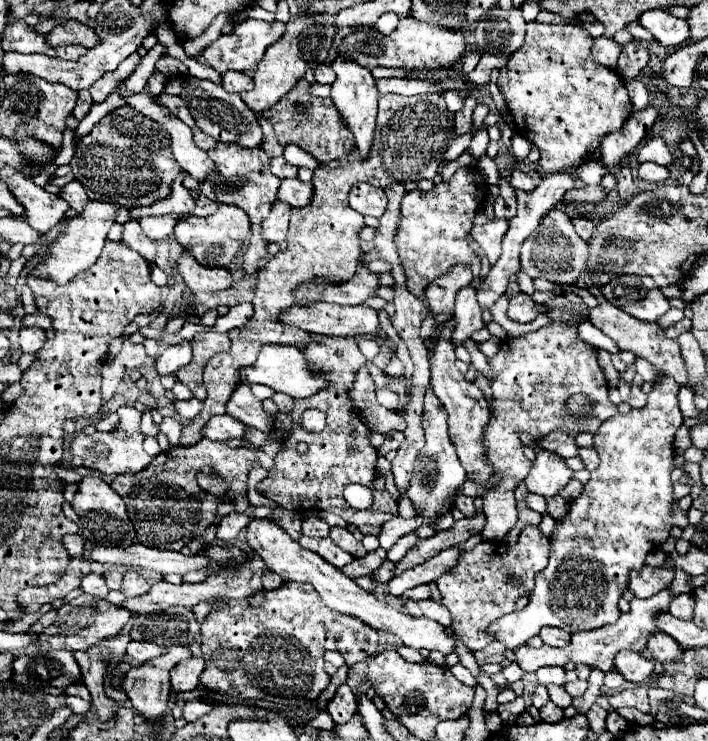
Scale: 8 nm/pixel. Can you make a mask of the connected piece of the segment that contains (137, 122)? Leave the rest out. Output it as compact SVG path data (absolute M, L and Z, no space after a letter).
M131 106L109 112L81 138L71 170L83 184L89 200L107 200L127 208L145 208L169 198L173 180L183 172L171 154L171 140L163 126L143 118Z

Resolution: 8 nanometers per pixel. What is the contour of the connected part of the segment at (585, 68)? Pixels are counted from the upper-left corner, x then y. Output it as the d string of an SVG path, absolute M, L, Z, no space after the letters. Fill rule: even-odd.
M527 24L527 36L523 48L515 52L509 62L499 70L497 86L507 102L507 108L515 122L515 132L537 144L541 150L539 166L547 172L569 172L581 164L583 154L589 148L599 146L601 138L623 126L633 112L625 82L611 70L595 64L591 58L591 34L581 26L571 24Z

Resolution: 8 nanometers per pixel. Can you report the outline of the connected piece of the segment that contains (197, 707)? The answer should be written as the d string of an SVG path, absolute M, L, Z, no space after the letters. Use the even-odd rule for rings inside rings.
M197 698L197 700L191 700L185 704L183 718L187 722L195 722L197 718L201 718L207 712L211 712L211 704L207 704L207 698Z

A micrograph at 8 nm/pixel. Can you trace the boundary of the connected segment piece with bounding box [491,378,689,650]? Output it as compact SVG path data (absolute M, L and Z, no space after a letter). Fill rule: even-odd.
M665 378L661 384L653 386L645 408L631 410L631 414L617 414L615 418L603 422L597 434L593 434L593 448L599 452L601 464L595 472L591 472L583 492L569 504L569 512L557 520L551 538L551 558L547 568L535 574L535 590L529 598L529 604L523 610L511 612L491 624L491 634L495 640L515 650L527 644L529 638L537 636L543 626L563 628L569 634L575 634L581 630L595 630L615 624L621 614L617 602L627 590L629 572L643 568L645 556L653 548L661 546L673 528L685 530L689 526L687 510L677 506L671 482L671 472L675 468L673 440L675 432L683 424L677 392L679 386L675 380Z

